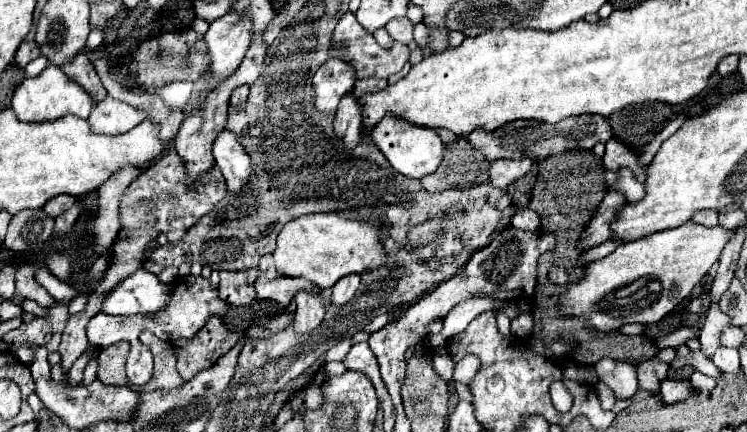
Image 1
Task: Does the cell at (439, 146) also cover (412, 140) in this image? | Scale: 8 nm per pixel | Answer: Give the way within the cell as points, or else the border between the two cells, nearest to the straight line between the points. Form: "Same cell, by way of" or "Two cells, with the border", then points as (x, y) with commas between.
Same cell, by way of (426, 149)

